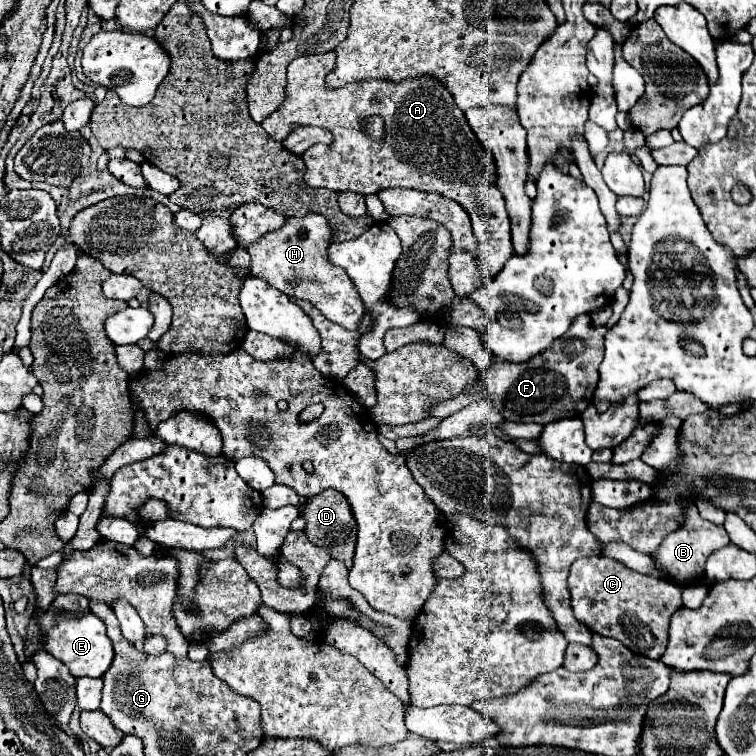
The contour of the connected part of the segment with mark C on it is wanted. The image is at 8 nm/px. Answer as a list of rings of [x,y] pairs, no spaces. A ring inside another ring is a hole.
[[[596,554],[596,556],[580,558],[570,566],[568,588],[572,594],[572,610],[574,610],[574,616],[578,622],[588,626],[592,632],[620,640],[634,654],[644,654],[648,658],[660,660],[660,656],[664,654],[666,644],[668,644],[670,616],[674,614],[676,608],[682,606],[682,598],[680,598],[680,594],[684,590],[682,586],[672,586],[670,582],[662,582],[662,580],[646,580],[644,574],[630,570],[622,562],[618,562],[606,554]]]

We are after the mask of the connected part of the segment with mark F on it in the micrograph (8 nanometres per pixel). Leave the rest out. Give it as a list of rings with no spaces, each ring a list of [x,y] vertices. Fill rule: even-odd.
[[[588,314],[576,318],[564,338],[558,338],[552,348],[532,358],[526,364],[510,364],[496,360],[488,370],[488,396],[492,398],[504,420],[548,424],[560,418],[580,416],[580,402],[588,406],[592,402],[594,388],[598,384],[598,366],[604,358],[604,334],[608,326],[596,326]]]

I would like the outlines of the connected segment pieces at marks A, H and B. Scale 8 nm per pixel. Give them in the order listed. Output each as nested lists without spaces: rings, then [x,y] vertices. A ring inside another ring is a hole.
[[[334,52],[300,56],[288,64],[286,100],[278,110],[264,118],[262,128],[283,141],[291,125],[320,126],[332,132],[332,144],[316,144],[302,156],[306,162],[306,184],[334,192],[376,194],[384,188],[416,188],[442,194],[464,206],[478,238],[482,284],[488,284],[514,254],[510,216],[506,202],[496,186],[496,164],[480,146],[470,130],[464,112],[454,104],[452,94],[434,78],[416,78],[402,82],[366,80],[332,90],[324,78],[336,62]],[[368,116],[384,118],[384,138],[374,140],[366,130]],[[334,126],[334,130],[330,130]],[[368,174],[370,176],[364,176]]]
[[[308,214],[304,218],[288,218],[280,230],[266,234],[260,242],[254,242],[246,250],[252,256],[252,276],[266,280],[268,284],[272,284],[288,296],[316,304],[316,308],[328,320],[344,326],[346,330],[356,332],[360,330],[360,322],[366,310],[348,274],[342,268],[332,266],[328,262],[328,244],[328,222],[320,214]]]
[[[692,504],[688,508],[688,512],[686,512],[684,524],[676,532],[672,532],[672,534],[668,534],[664,538],[664,542],[660,544],[660,548],[656,550],[656,554],[652,558],[656,560],[656,566],[670,576],[672,582],[682,584],[682,586],[688,586],[694,578],[704,576],[704,562],[706,562],[706,558],[714,550],[724,548],[726,544],[730,544],[728,532],[722,526],[716,526],[714,522],[708,522],[708,520],[700,518],[698,508]]]

